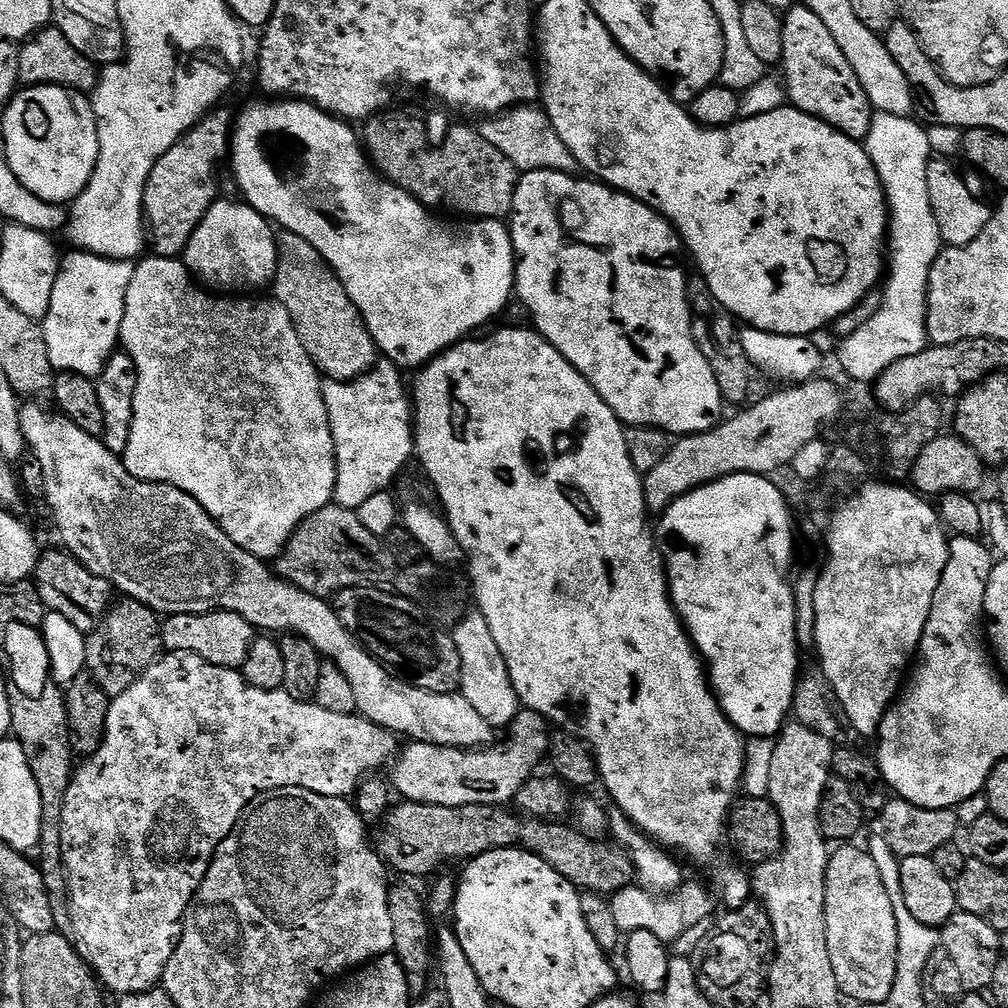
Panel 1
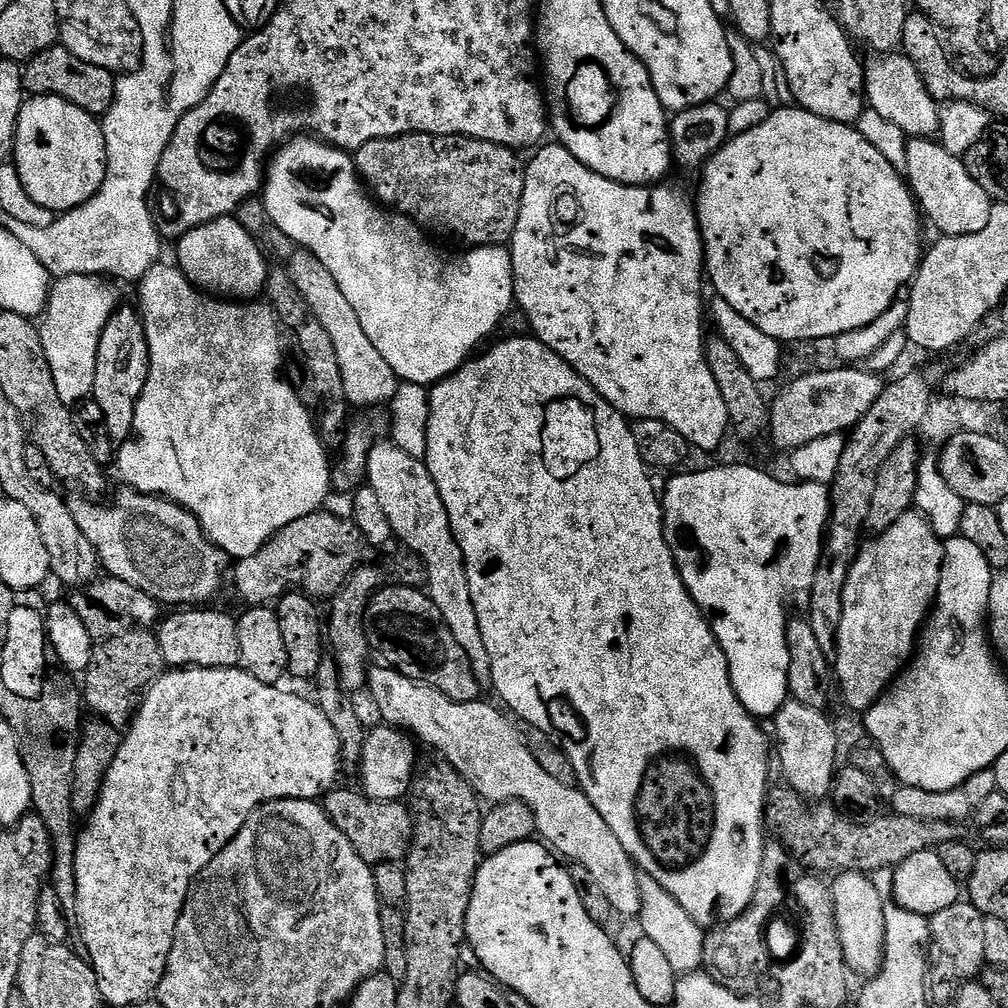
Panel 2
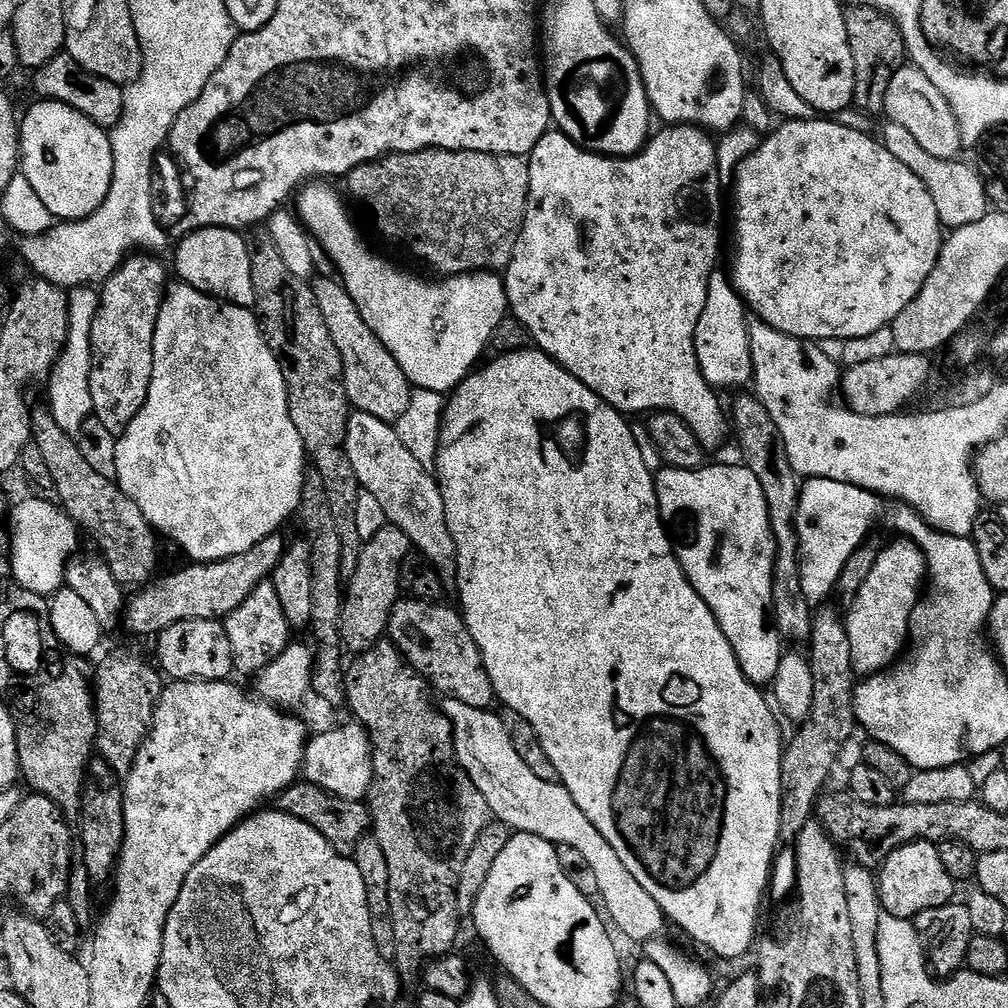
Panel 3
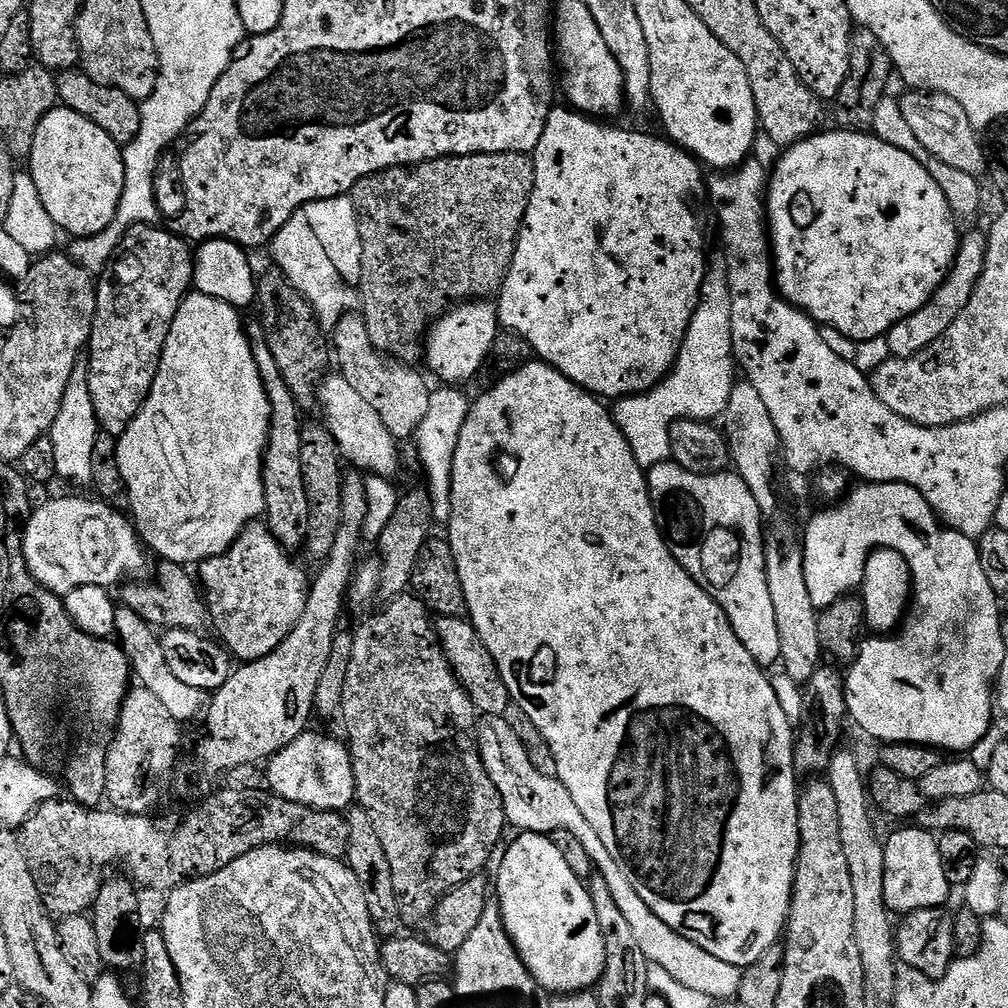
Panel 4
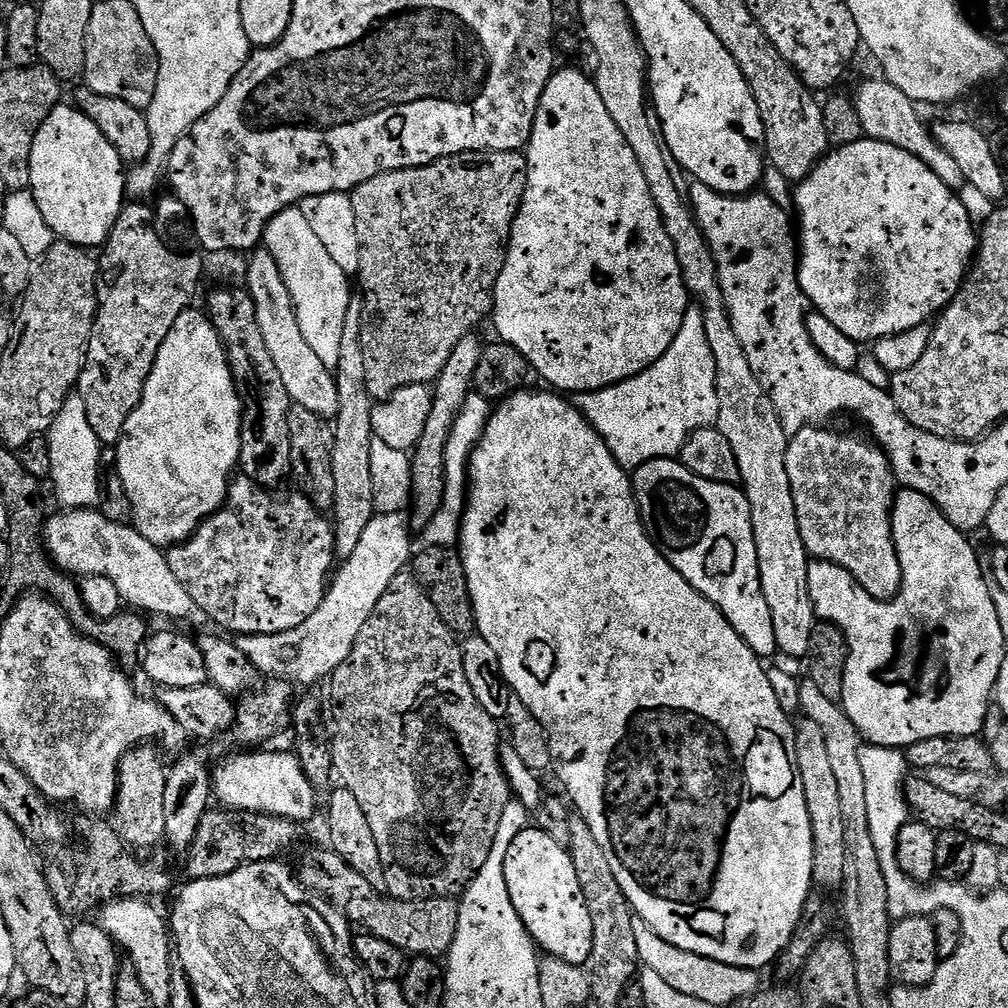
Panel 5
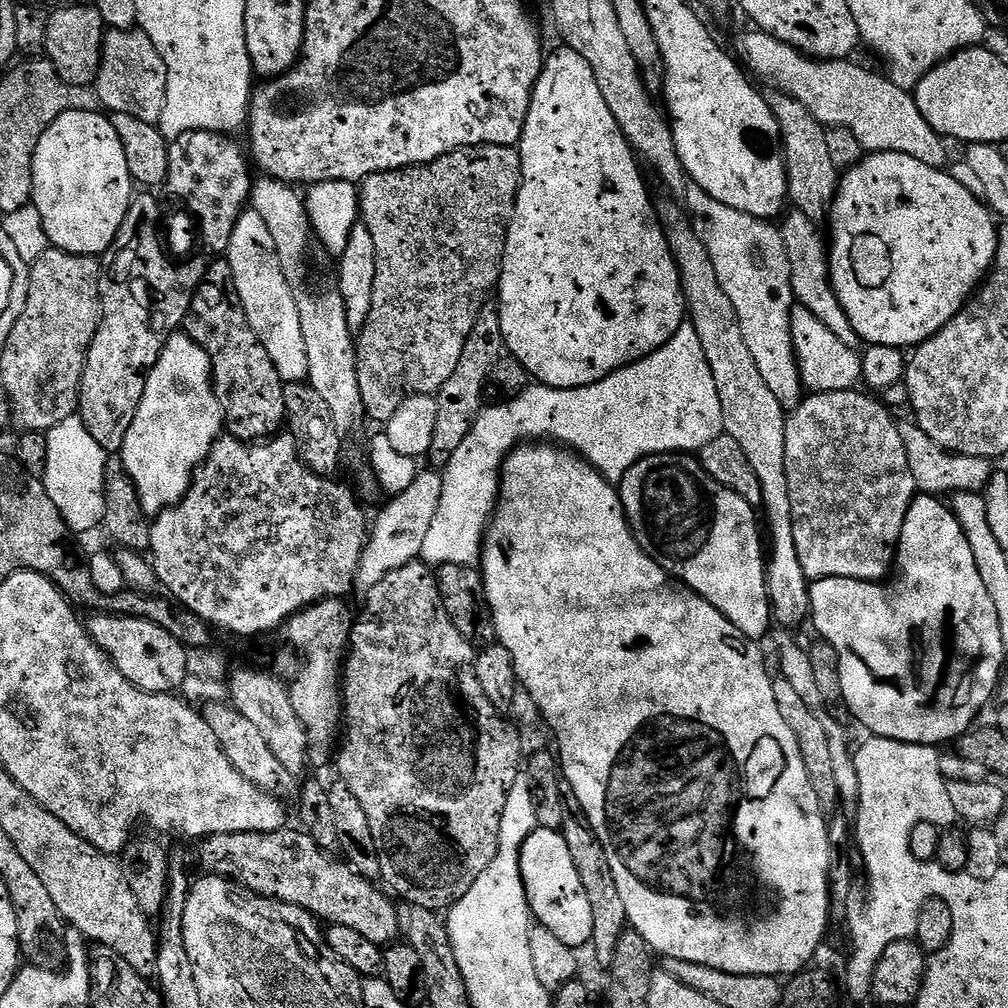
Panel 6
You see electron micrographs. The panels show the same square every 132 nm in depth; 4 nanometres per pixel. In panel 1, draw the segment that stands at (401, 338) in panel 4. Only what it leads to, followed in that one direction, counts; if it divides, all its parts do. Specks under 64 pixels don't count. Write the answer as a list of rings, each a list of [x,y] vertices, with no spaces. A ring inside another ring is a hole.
[[[377,114],[367,121],[362,128],[362,144],[366,149],[366,156],[374,165],[377,172],[384,179],[392,184],[397,184],[402,190],[406,190],[415,200],[420,201],[425,208],[436,210],[435,208],[445,208],[448,212],[457,212],[460,216],[468,216],[467,218],[475,218],[477,220],[498,220],[503,221],[505,218],[511,217],[512,207],[514,206],[514,194],[516,193],[516,182],[518,179],[518,169],[514,166],[514,162],[510,162],[510,158],[506,158],[506,154],[502,154],[502,150],[497,150],[495,146],[490,146],[490,142],[486,142],[486,138],[482,138],[482,134],[475,127],[472,128],[456,128],[449,127],[444,141],[440,144],[432,143],[428,137],[428,130],[423,119],[415,120],[412,116],[384,116],[388,114]]]

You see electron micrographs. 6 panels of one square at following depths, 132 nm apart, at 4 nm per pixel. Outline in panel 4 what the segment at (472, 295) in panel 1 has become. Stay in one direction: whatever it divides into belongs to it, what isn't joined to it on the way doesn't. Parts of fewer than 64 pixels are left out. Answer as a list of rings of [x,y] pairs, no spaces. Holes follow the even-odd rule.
[[[461,302],[429,327],[422,348],[426,360],[428,356],[429,370],[436,372],[437,378],[445,385],[460,386],[471,376],[472,379],[479,377],[482,362],[502,331],[497,309],[488,304],[491,303]]]

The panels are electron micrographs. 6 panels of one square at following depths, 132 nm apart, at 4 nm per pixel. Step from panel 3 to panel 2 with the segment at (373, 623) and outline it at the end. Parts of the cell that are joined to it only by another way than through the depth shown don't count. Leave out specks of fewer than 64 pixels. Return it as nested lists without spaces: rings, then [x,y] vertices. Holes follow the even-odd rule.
[[[372,567],[356,569],[348,577],[344,587],[331,597],[332,609],[326,612],[326,644],[330,649],[331,659],[336,661],[341,686],[349,694],[363,693],[368,683],[370,649],[364,629],[364,612],[368,608],[368,600],[372,593],[380,591],[386,584],[383,574]]]

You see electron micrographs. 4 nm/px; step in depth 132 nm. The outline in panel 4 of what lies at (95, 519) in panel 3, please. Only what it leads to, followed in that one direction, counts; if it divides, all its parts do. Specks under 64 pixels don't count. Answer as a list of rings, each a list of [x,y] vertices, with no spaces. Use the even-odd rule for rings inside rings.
[[[160,562],[157,565],[156,584],[125,583],[119,589],[121,590],[119,603],[140,616],[148,625],[160,630],[184,628],[188,632],[194,632],[203,629],[203,624],[207,625],[210,620],[208,606],[202,599],[194,580],[192,585],[192,580],[188,577],[189,569],[183,564]]]

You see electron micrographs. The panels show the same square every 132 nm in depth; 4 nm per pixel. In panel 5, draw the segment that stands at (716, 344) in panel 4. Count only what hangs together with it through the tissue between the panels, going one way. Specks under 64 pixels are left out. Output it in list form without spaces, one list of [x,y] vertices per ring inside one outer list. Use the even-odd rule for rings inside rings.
[[[689,307],[684,316],[682,330],[678,330],[678,338],[642,374],[629,380],[618,382],[609,388],[599,388],[596,392],[582,392],[575,397],[574,403],[581,414],[598,430],[598,434],[610,446],[614,458],[622,467],[629,470],[640,468],[651,460],[666,460],[679,457],[682,446],[700,428],[711,428],[716,424],[720,413],[718,402],[718,386],[716,385],[716,366],[714,364],[714,350],[706,340],[706,326],[704,313],[699,307]]]

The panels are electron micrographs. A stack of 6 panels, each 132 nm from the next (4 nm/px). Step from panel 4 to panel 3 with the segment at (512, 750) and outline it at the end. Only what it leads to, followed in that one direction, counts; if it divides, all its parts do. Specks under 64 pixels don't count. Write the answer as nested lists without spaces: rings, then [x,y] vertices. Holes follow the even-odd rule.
[[[445,699],[443,703],[442,711],[447,714],[456,735],[456,756],[474,786],[478,786],[482,798],[486,798],[489,813],[516,832],[534,834],[551,844],[565,844],[574,846],[574,850],[582,850],[582,854],[586,854],[586,862],[590,862],[594,874],[598,874],[599,899],[604,900],[603,911],[614,928],[616,923],[615,931],[639,942],[657,939],[666,925],[663,910],[654,898],[650,898],[650,894],[646,894],[644,887],[634,879],[634,874],[626,870],[614,846],[598,834],[594,822],[578,810],[578,802],[570,798],[564,785],[544,782],[530,770],[515,750],[511,734],[495,711],[466,706],[466,702],[457,700]]]

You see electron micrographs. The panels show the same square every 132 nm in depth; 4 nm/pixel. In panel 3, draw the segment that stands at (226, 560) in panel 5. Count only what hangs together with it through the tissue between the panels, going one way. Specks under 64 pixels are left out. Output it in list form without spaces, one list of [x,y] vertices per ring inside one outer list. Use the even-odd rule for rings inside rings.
[[[271,582],[256,587],[250,594],[250,598],[246,598],[246,602],[238,606],[238,610],[224,617],[222,623],[226,630],[226,638],[230,638],[233,669],[249,678],[259,676],[261,670],[270,666],[270,662],[274,662],[274,658],[278,658],[285,652],[290,643],[288,619],[282,610],[278,590]]]

